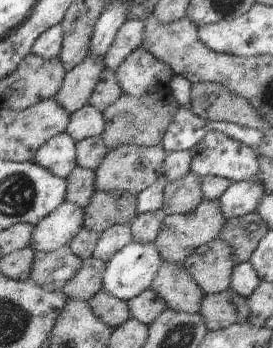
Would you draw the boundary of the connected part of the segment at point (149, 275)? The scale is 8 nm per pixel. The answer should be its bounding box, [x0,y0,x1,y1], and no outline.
[103,242,163,301]

